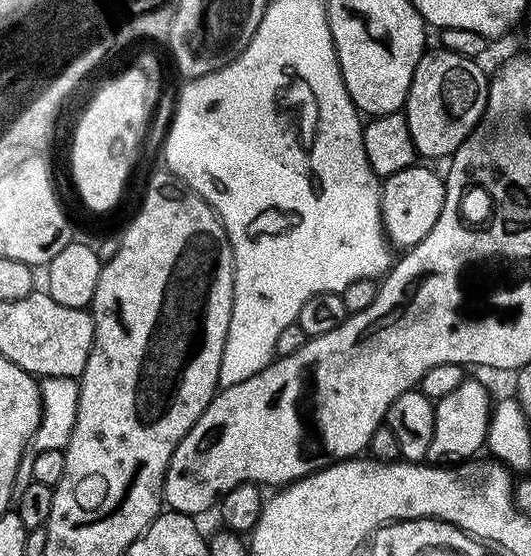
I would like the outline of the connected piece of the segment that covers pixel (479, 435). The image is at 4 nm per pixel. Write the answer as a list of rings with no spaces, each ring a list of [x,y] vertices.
[[[463,379],[452,394],[436,401],[434,413],[436,426],[432,426],[432,443],[428,446],[426,460],[439,466],[450,466],[455,462],[466,462],[479,455],[486,448],[486,435],[490,425],[492,399],[478,380]]]

